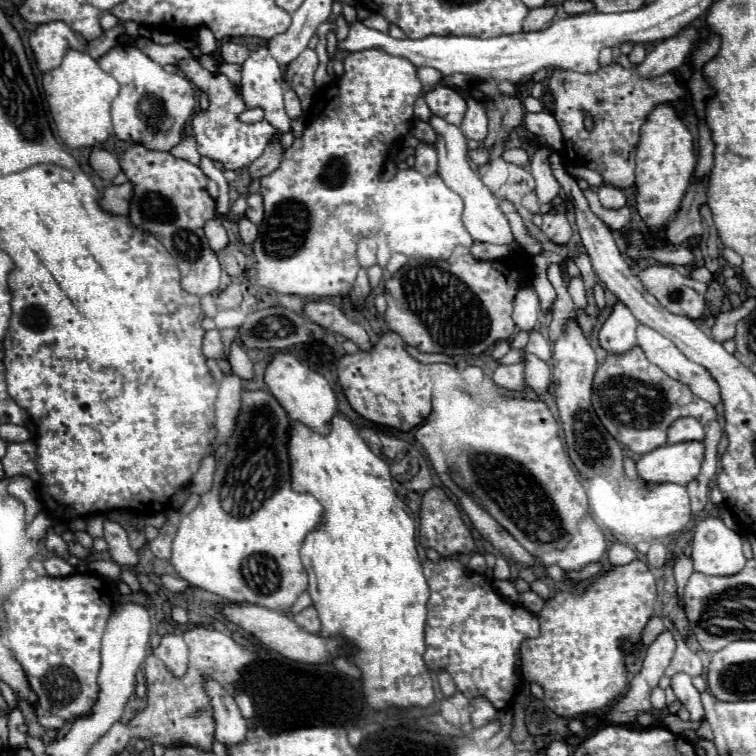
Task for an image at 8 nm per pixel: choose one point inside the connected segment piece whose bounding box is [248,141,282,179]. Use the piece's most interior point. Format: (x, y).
(271, 159)

